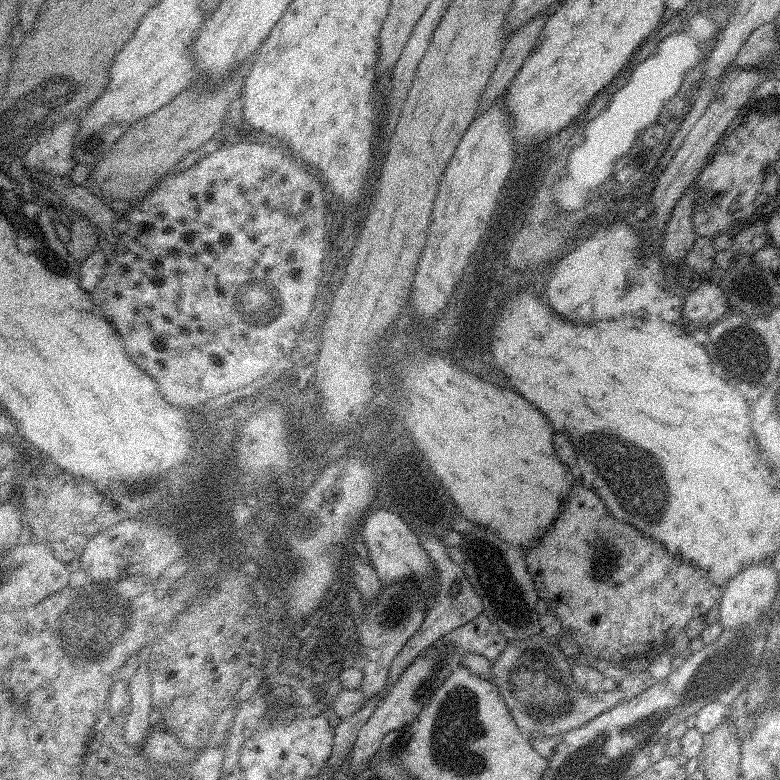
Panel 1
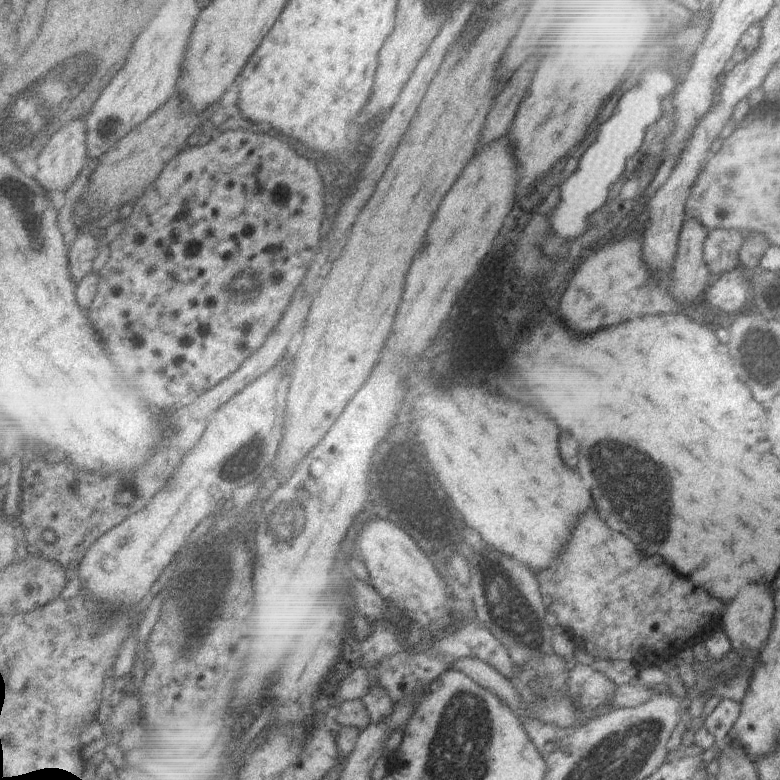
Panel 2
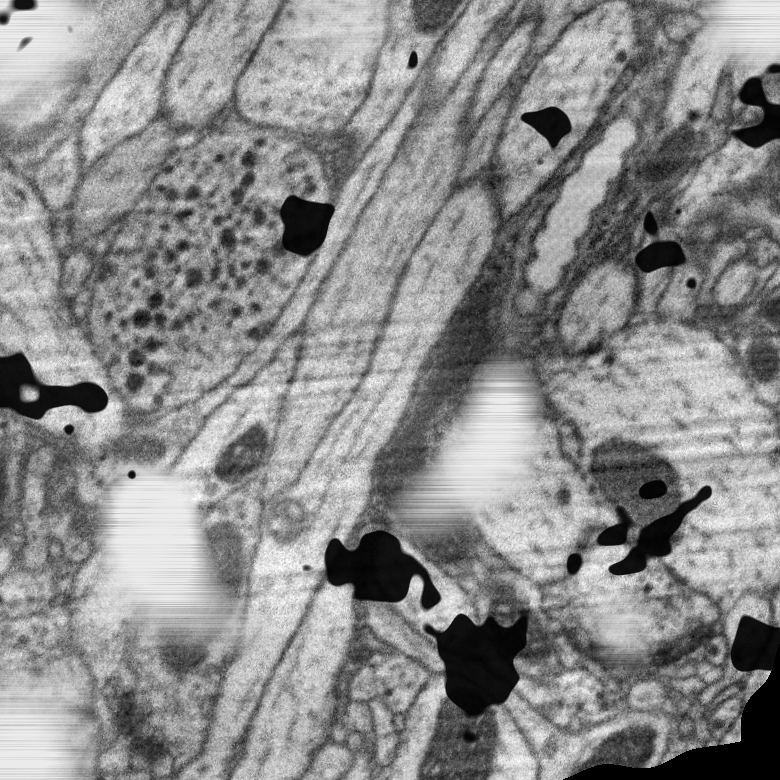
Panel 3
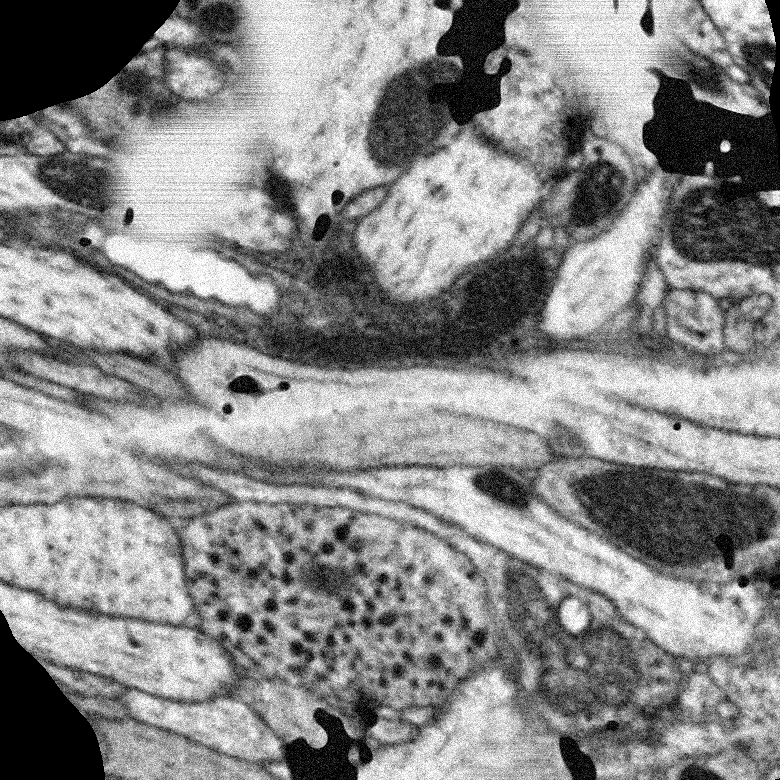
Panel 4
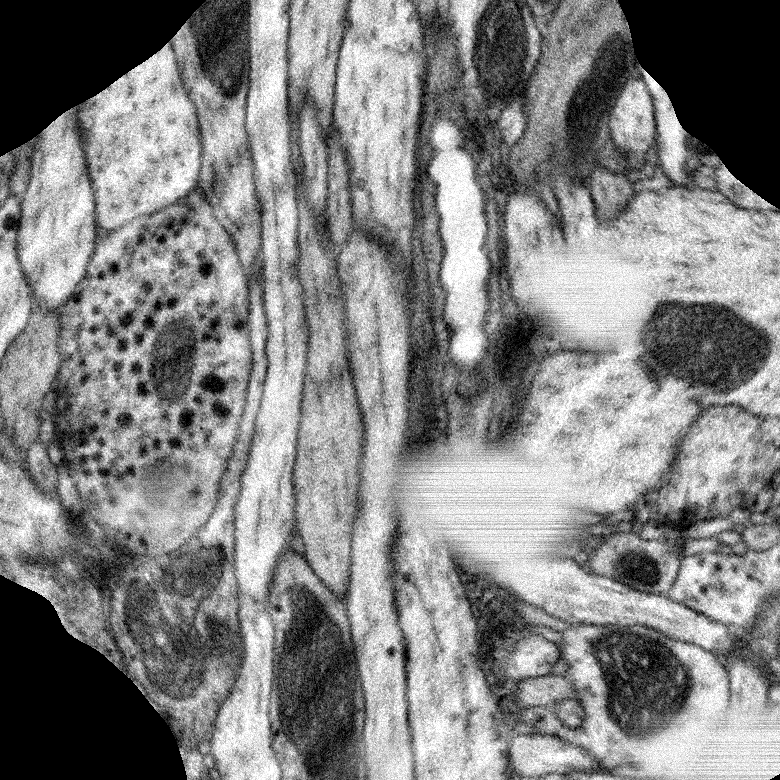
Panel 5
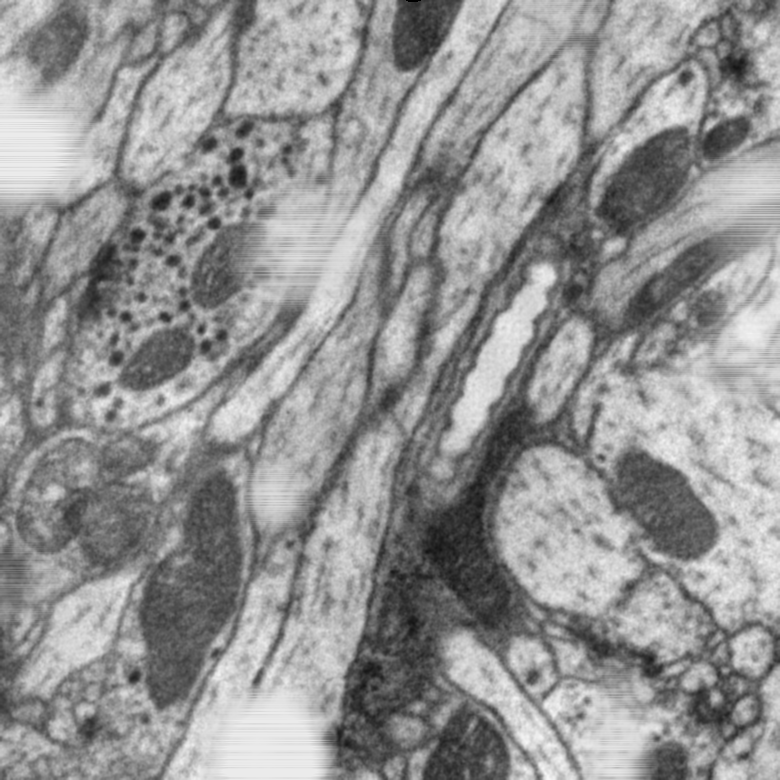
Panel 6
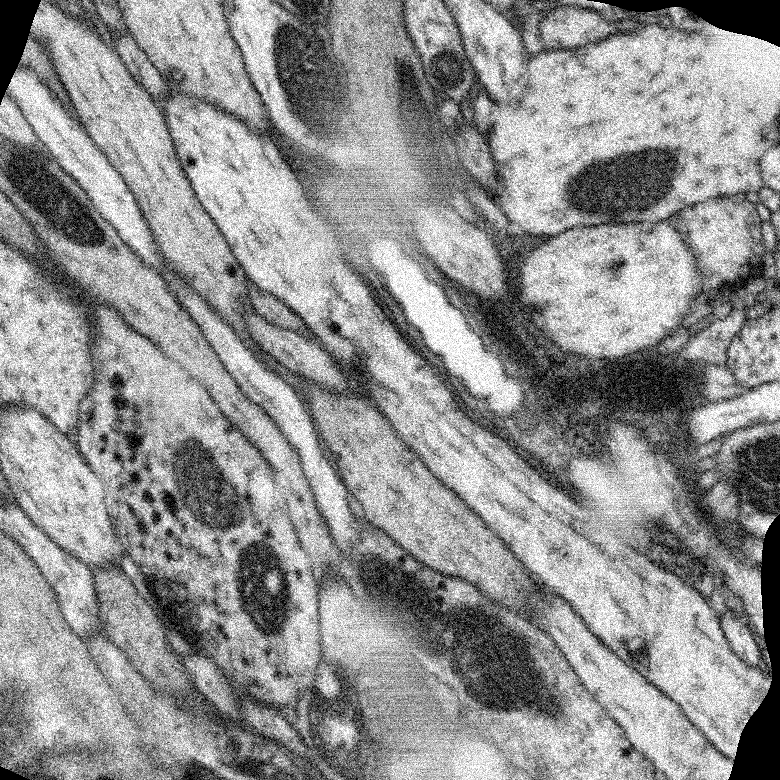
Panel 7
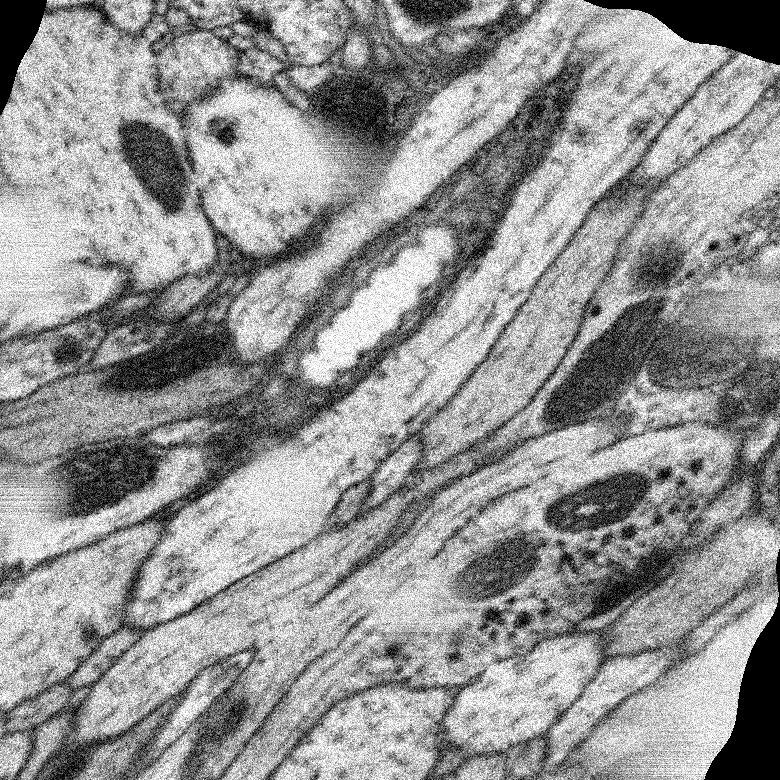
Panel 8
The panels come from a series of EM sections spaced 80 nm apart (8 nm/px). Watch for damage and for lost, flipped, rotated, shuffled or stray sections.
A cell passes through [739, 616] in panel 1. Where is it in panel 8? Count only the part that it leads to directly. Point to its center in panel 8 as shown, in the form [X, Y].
[128, 6]

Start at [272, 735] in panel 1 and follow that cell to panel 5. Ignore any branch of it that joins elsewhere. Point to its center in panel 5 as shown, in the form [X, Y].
[536, 754]

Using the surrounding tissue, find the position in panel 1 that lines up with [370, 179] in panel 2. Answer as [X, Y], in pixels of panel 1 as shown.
[369, 185]

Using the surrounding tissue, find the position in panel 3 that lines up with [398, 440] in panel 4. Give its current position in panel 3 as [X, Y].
[326, 376]

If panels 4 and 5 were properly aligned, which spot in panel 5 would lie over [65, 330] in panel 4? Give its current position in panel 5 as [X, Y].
[347, 74]

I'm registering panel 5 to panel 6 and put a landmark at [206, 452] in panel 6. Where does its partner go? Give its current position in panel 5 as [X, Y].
[253, 552]

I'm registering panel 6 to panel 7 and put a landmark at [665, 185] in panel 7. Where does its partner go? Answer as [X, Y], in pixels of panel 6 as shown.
[691, 555]

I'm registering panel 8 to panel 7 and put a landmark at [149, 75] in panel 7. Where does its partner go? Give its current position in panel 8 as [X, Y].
[91, 661]

